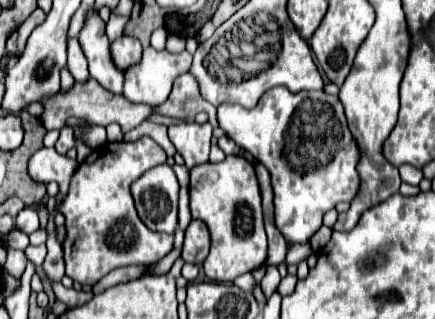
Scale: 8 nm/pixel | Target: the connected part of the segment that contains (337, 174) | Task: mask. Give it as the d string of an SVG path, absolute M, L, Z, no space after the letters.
M273 87L271 91L267 91L263 95L263 99L257 103L257 107L253 109L245 109L245 107L239 107L239 105L219 105L217 109L217 119L219 119L219 125L221 129L245 151L249 151L259 163L263 163L269 173L271 173L271 183L273 183L273 191L275 191L275 223L279 227L279 231L285 235L285 239L291 243L307 243L313 233L323 225L323 215L333 209L337 203L341 201L347 201L351 203L355 199L355 195L359 193L359 187L361 187L361 179L359 179L359 171L357 171L357 163L359 163L359 153L361 149L357 147L357 141L355 137L351 135L349 127L347 127L347 119L345 119L345 113L343 113L343 105L341 101L335 97L335 95L327 95L325 91L299 91L299 93L291 93L287 87Z

